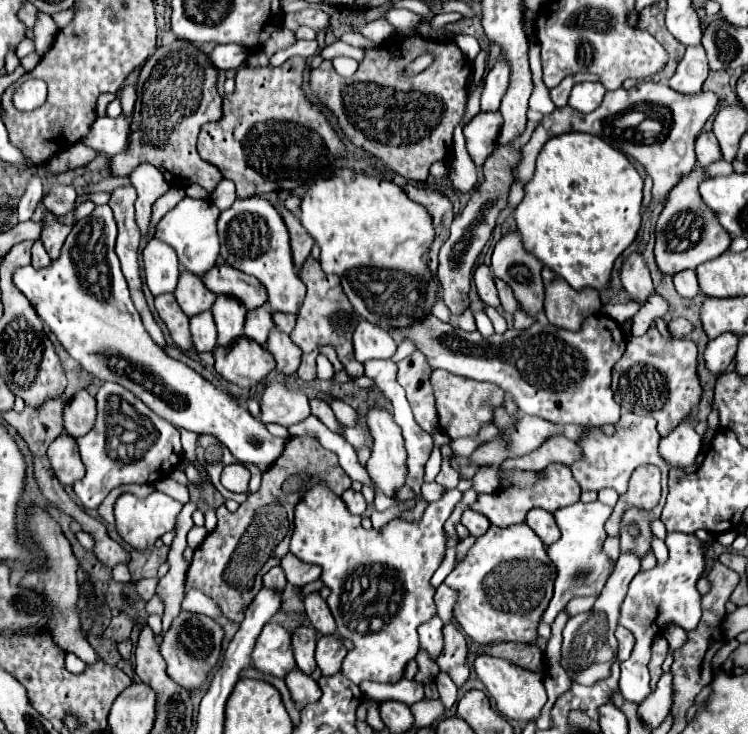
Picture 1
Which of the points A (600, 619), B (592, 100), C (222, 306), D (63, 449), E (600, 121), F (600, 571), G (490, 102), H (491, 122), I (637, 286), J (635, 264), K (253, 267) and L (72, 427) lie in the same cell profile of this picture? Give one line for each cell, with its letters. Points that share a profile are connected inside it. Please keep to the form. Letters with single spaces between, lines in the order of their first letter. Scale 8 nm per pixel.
A
B
C
D
E
F
G
H
I J
K
L

